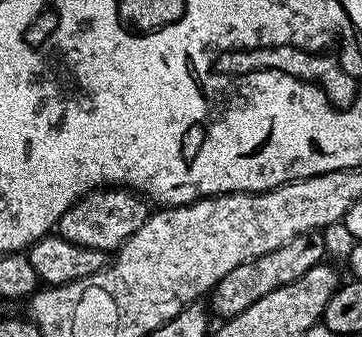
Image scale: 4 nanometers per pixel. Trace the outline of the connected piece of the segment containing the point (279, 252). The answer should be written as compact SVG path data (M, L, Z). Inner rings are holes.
M321 230L300 232L300 236L288 240L288 244L280 244L280 248L264 256L240 264L240 268L232 268L232 272L228 272L228 276L220 279L209 295L208 302L212 310L212 305L214 305L213 313L215 315L218 313L219 319L222 320L234 318L240 312L244 312L244 308L252 308L256 300L264 300L268 292L276 292L276 288L284 288L284 284L292 284L292 280L300 280L300 276L304 276L308 268L323 265L325 258L322 257L326 254L326 236Z

